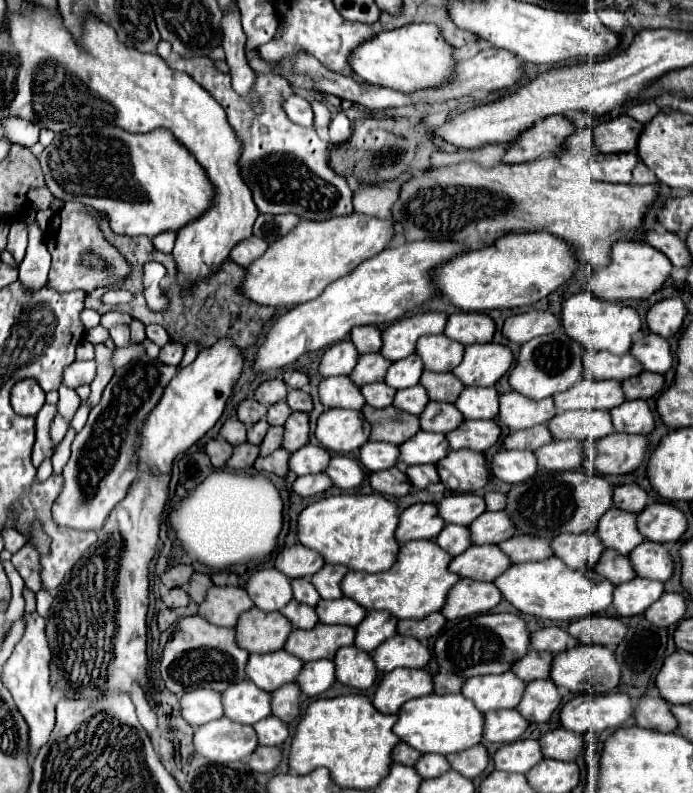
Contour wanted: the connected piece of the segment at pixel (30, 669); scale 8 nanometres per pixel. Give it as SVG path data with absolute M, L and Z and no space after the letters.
M37 612L23 614L25 632L15 644L9 660L3 666L3 684L9 688L19 712L29 724L29 758L33 760L39 748L49 740L49 734L55 726L55 706L51 704L51 686L49 686L49 660L51 652L45 640L45 620Z

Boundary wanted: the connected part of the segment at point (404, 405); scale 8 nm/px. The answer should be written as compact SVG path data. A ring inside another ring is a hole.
M421 384L411 386L409 390L397 390L397 394L393 398L393 406L401 408L409 414L421 414L423 408L427 406L427 402L429 402L429 398Z

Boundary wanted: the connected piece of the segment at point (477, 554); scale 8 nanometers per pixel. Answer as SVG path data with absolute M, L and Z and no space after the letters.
M471 546L467 552L455 556L449 564L449 572L459 574L461 578L493 582L505 568L511 566L511 560L497 546Z

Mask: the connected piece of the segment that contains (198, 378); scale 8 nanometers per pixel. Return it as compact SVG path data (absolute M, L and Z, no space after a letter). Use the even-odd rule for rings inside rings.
M229 338L229 340L219 340L211 348L201 350L189 366L179 368L177 376L165 388L161 402L155 406L155 410L149 414L149 418L141 428L141 436L143 436L139 448L141 468L151 468L161 474L171 472L173 458L185 452L187 448L191 448L221 418L225 404L233 394L233 388L243 372L243 362L245 356L241 348L237 348Z

